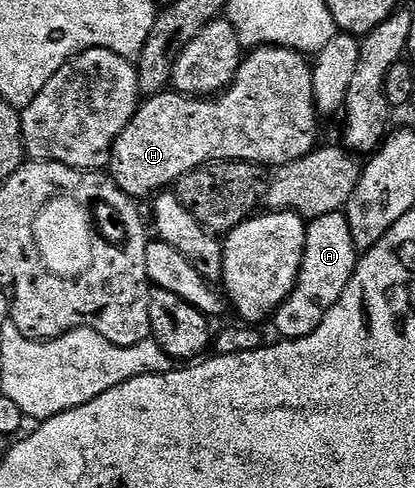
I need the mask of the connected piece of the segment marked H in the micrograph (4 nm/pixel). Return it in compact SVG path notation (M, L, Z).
M272 46L254 48L242 59L232 84L216 98L185 96L182 92L176 90L166 90L160 92L157 96L148 97L141 107L137 109L135 118L131 118L127 130L123 130L123 134L119 134L119 138L115 142L113 159L111 161L111 179L129 196L142 198L141 196L149 195L149 197L152 197L154 194L176 185L177 180L181 176L187 175L188 172L195 170L199 166L211 164L214 160L243 160L246 164L260 164L262 166L270 166L269 164L280 166L287 162L295 162L318 147L317 123L319 123L319 117L317 115L317 107L313 104L313 70L310 61L302 53L290 48L275 48Z

